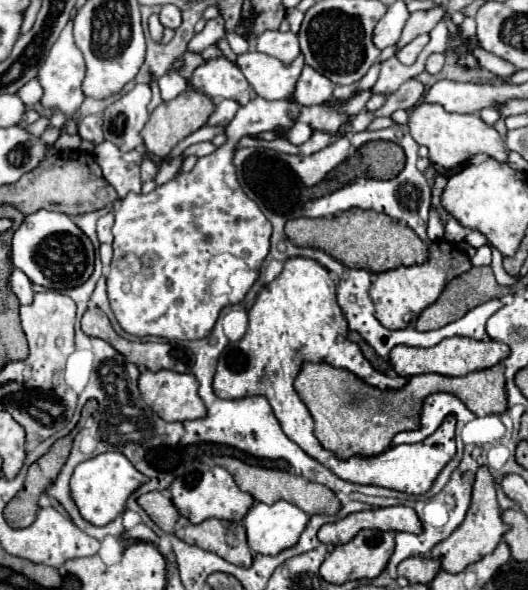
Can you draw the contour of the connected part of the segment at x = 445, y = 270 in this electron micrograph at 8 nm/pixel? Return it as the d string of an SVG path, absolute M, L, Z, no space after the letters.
M440 240L438 242L432 242L430 244L430 256L424 264L418 264L418 266L398 266L394 270L386 270L386 272L380 272L376 274L372 286L370 286L370 298L374 302L374 308L376 308L376 318L382 326L386 326L388 330L400 330L400 328L406 328L410 324L410 318L408 314L420 314L424 308L428 308L430 304L434 304L440 294L444 292L446 284L468 272L472 268L470 264L470 258L454 244L446 242L446 240Z

